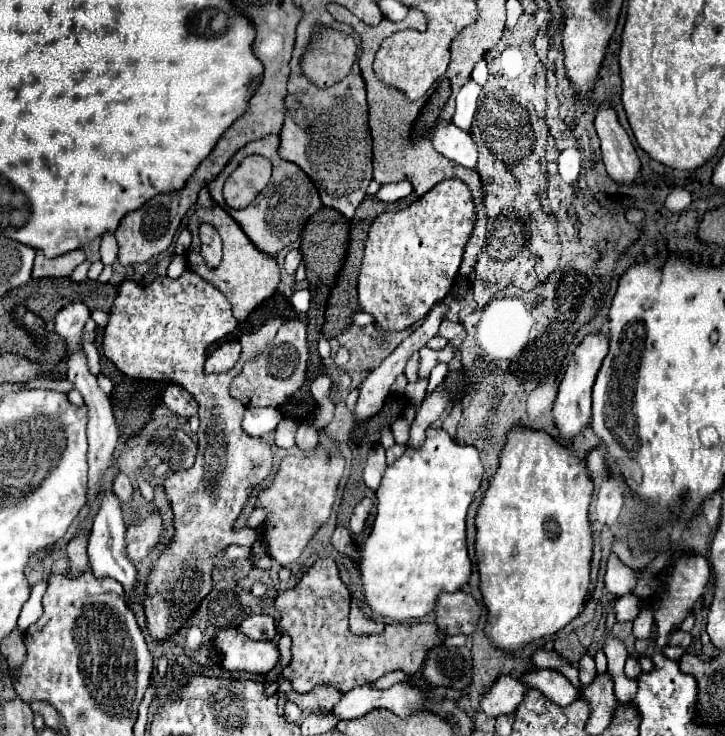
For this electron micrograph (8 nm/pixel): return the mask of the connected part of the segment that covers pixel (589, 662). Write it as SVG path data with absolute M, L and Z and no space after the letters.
M586 654L586 656L580 660L580 668L578 668L578 672L580 672L580 682L582 682L582 686L590 686L590 684L594 682L594 678L596 678L594 658Z

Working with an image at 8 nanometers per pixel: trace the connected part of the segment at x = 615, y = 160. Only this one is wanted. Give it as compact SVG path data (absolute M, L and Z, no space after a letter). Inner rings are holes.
M600 104L594 124L608 176L618 184L634 184L642 176L642 162L626 128L618 122L616 110L610 104Z

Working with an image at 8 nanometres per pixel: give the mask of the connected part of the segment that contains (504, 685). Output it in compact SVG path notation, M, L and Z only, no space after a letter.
M500 676L492 690L488 690L482 698L482 710L490 718L498 718L502 714L514 714L516 708L524 702L526 692L530 688L522 684L514 676Z

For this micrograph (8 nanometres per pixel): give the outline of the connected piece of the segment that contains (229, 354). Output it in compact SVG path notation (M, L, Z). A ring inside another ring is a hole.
M234 340L234 342L226 342L222 344L218 350L214 350L208 360L206 360L206 366L204 366L204 372L206 374L222 374L222 372L228 372L236 360L240 356L240 344Z

